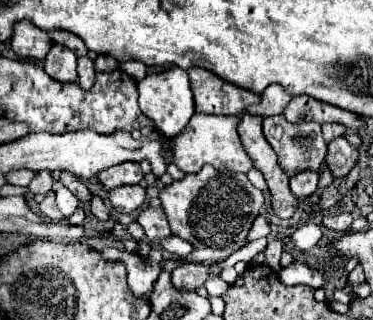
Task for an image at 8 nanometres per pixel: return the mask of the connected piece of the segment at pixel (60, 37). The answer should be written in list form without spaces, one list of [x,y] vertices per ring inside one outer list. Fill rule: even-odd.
[[[51,31],[49,37],[53,39],[53,43],[59,43],[59,45],[63,45],[63,47],[69,47],[77,57],[87,55],[85,43],[83,43],[77,35],[73,35],[73,33],[69,33],[69,31]]]

